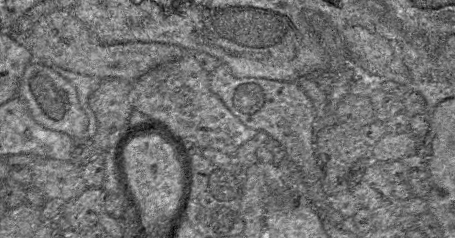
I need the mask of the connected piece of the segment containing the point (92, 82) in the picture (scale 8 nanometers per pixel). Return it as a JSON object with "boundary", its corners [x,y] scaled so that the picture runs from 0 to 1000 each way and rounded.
{"boundary":[[[110,256],[110,286],[154,340],[167,370],[176,445],[193,496],[189,576],[202,580],[213,550],[213,504],[207,471],[196,445],[196,408],[218,366],[224,332],[143,294],[114,256]]]}

